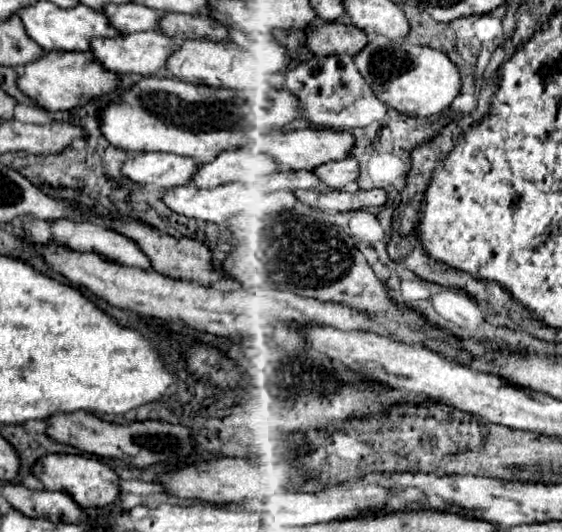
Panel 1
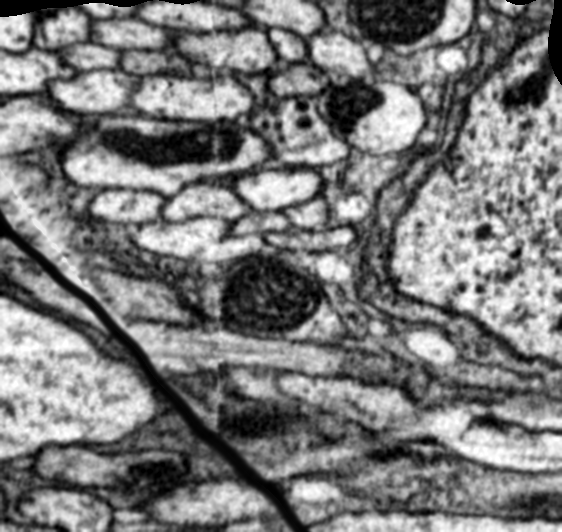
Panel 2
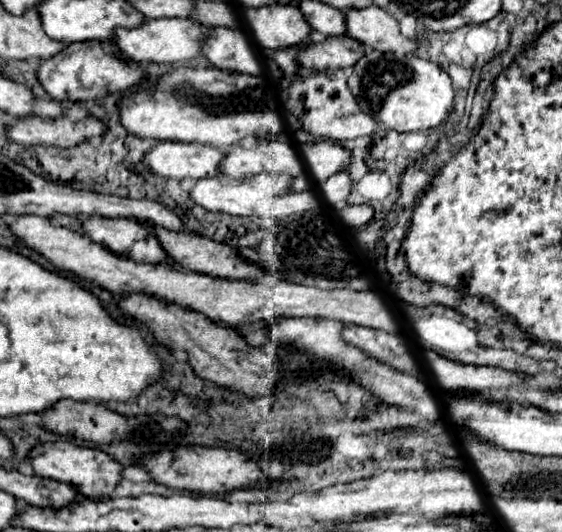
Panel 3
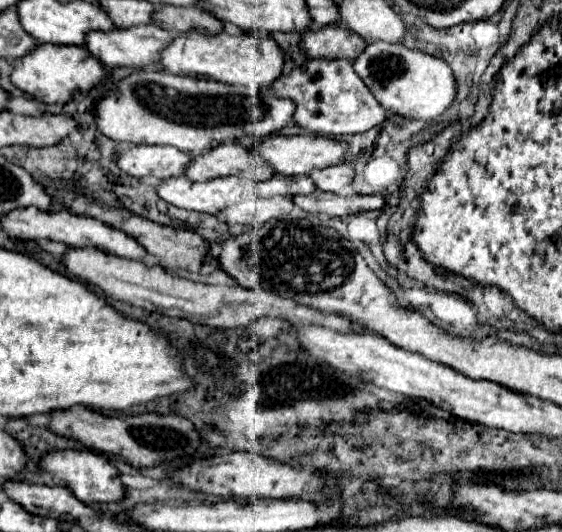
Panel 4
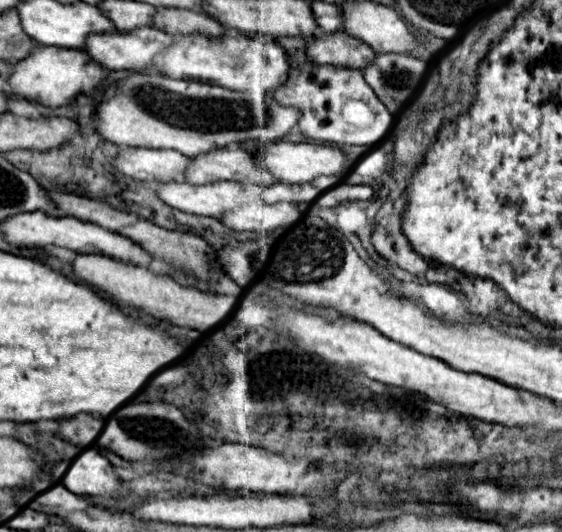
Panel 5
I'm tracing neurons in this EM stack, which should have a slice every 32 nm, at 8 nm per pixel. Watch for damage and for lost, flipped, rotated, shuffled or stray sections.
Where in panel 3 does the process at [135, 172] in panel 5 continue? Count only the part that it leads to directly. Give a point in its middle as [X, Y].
[172, 160]

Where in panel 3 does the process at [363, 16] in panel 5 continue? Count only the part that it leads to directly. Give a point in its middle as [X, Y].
[375, 28]

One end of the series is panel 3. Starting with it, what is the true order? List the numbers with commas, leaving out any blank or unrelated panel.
3, 2, 1, 4, 5

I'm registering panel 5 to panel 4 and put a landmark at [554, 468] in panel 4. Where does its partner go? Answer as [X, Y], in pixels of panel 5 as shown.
[550, 464]

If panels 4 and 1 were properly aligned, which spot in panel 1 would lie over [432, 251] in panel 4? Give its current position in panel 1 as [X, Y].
[432, 245]

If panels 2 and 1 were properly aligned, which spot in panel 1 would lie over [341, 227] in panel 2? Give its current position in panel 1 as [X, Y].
[377, 189]

